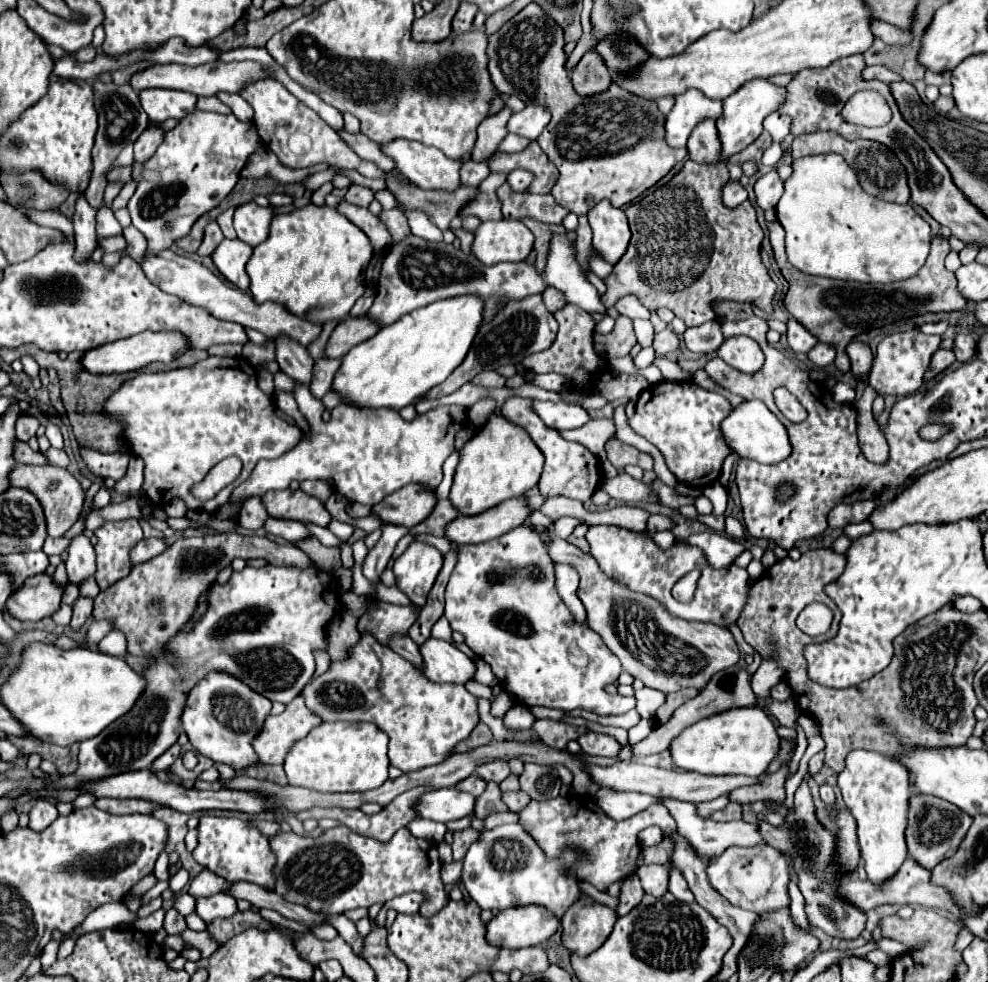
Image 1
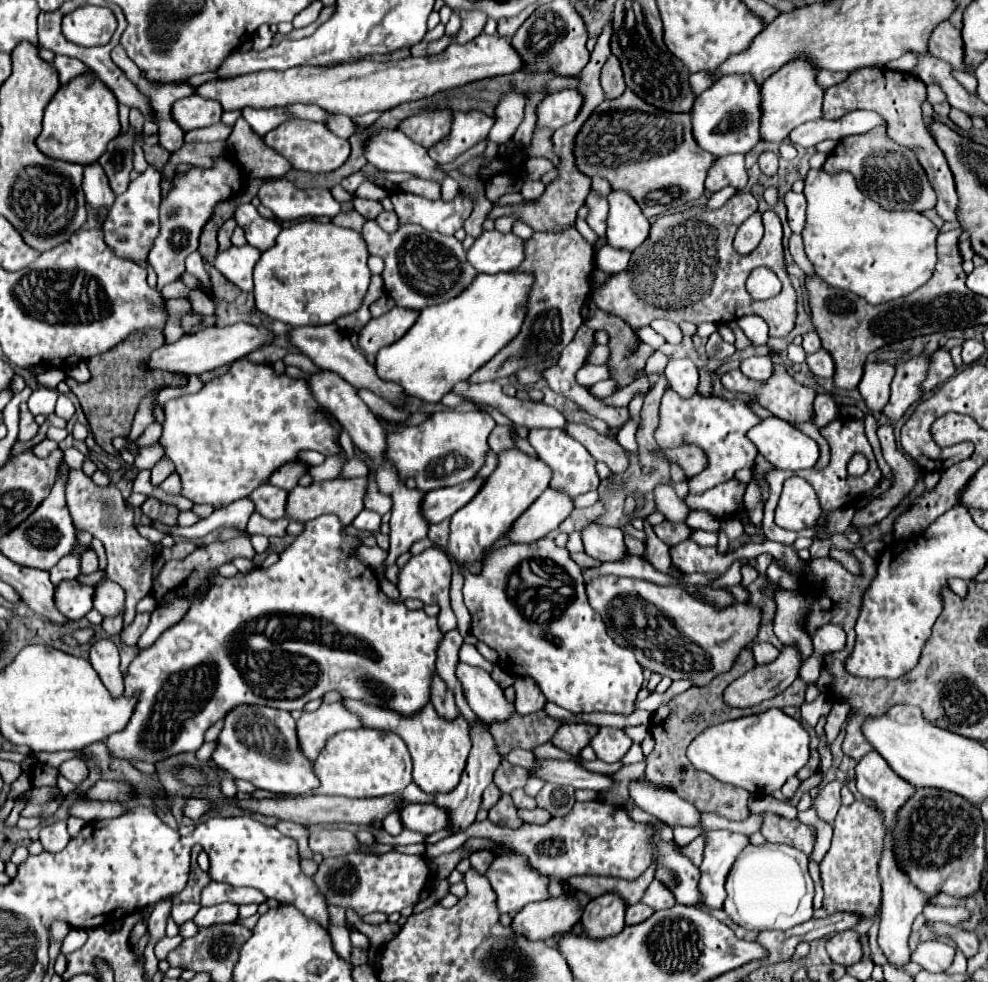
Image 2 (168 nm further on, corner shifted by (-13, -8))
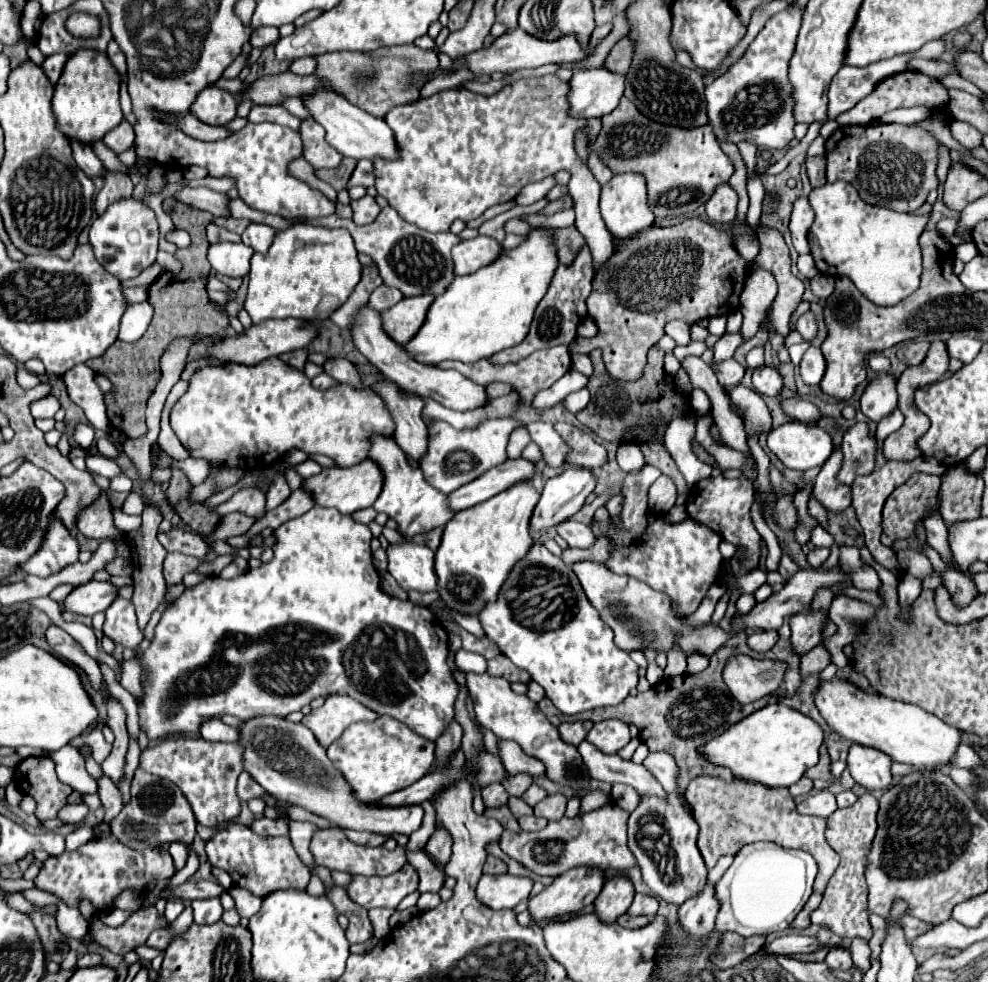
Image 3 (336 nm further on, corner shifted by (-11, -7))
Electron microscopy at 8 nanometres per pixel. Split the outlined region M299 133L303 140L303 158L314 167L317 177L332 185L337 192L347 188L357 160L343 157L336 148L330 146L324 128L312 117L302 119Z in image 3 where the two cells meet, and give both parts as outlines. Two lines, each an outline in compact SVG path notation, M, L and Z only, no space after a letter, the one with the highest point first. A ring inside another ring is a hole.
M312 117L302 119L299 133L303 140L303 158L314 167L315 171L333 169L340 164L342 154L328 144L324 128L313 121Z
M343 157L340 164L333 169L318 169L315 171L316 175L323 182L332 185L337 192L347 188L349 178L356 169L357 160L353 160L350 157Z

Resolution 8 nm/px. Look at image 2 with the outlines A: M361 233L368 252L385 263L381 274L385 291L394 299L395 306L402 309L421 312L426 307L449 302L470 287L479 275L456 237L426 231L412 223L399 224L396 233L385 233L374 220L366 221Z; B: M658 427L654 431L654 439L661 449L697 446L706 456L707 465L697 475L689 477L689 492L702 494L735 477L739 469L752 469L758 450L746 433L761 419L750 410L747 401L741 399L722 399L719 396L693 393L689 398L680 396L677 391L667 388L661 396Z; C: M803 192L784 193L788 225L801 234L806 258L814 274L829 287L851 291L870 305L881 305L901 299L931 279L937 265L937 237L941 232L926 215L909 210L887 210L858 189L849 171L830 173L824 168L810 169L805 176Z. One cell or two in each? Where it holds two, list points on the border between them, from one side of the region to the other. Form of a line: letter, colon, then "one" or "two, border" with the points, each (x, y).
A: one
B: one
C: two, border (803, 192), (806, 207), (801, 233)

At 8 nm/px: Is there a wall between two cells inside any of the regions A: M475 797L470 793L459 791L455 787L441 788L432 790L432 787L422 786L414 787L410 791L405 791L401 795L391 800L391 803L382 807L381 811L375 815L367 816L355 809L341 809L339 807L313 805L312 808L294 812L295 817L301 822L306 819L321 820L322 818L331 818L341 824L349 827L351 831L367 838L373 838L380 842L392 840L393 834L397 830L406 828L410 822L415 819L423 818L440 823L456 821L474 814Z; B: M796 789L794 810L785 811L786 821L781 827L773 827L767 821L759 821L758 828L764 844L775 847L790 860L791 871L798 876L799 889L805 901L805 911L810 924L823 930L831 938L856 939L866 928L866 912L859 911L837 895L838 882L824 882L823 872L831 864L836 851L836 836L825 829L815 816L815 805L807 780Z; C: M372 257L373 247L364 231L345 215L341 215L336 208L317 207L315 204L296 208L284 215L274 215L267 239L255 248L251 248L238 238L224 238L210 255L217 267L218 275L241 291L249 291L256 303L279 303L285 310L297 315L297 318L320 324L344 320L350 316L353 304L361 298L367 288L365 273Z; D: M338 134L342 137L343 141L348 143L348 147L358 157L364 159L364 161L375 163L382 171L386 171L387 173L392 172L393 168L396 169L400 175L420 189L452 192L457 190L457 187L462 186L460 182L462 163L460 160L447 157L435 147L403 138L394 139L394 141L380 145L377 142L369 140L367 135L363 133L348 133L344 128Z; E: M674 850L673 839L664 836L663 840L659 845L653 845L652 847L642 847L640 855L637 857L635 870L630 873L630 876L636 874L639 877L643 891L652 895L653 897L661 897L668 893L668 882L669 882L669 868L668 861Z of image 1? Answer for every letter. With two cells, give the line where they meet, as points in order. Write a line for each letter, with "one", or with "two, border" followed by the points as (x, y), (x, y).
A: two, border (432, 790), (426, 791), (412, 805), (412, 809), (418, 817)
B: one
C: two, border (253, 248), (245, 265), (245, 272), (249, 279), (249, 290)
D: two, border (380, 145), (379, 148), (394, 163), (394, 168)
E: two, border (666, 865), (657, 863), (644, 864), (636, 873)

